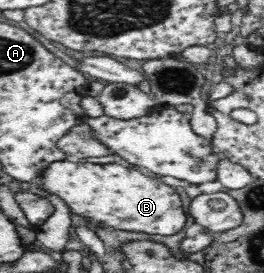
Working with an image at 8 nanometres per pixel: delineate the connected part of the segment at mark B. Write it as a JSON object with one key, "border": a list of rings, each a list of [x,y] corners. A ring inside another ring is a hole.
{"border":[[[56,161],[42,170],[39,174],[40,188],[50,195],[55,195],[69,207],[69,214],[85,216],[90,221],[105,227],[123,231],[145,232],[147,234],[160,234],[171,236],[177,234],[185,226],[185,212],[181,205],[181,198],[173,187],[157,185],[151,179],[151,173],[138,168],[125,167],[121,164],[91,164],[87,161]]]}

